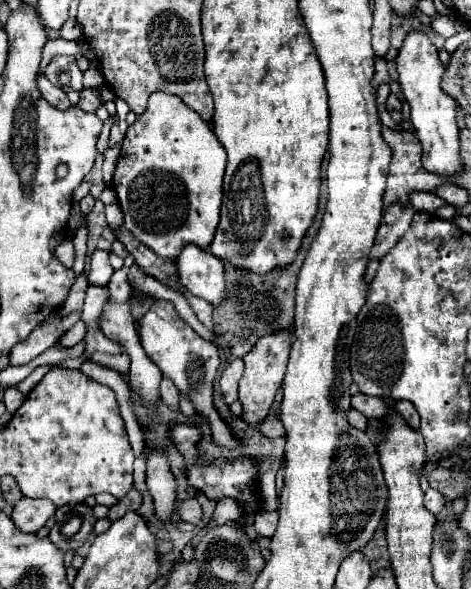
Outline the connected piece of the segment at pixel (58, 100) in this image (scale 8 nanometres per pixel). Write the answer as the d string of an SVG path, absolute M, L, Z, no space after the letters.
M44 74L38 76L38 88L40 88L42 96L44 96L54 108L58 108L58 110L68 110L68 108L72 108L66 92L60 90L60 88L56 88L52 82L48 82Z

